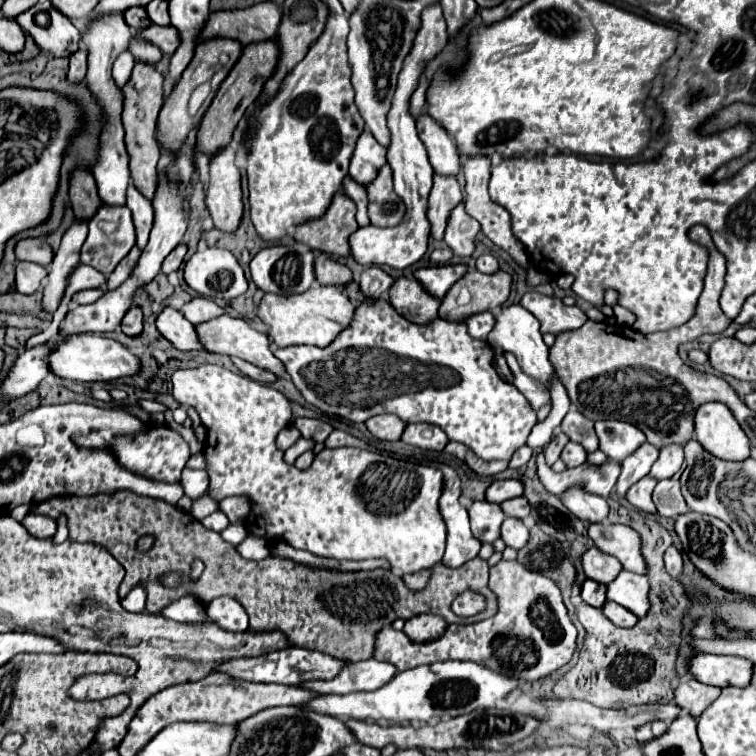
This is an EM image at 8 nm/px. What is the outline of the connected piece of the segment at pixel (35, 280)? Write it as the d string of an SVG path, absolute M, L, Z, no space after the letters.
M17 261L15 267L15 287L23 295L31 295L39 289L43 277L47 277L47 269L37 263L27 263L27 261Z

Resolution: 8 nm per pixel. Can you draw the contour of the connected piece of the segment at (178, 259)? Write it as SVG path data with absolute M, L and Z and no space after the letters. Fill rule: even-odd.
M179 243L179 245L165 257L165 263L163 263L161 271L167 273L167 275L173 273L173 271L177 271L177 269L181 267L181 263L183 263L185 253L187 253L187 245L185 245L185 243Z

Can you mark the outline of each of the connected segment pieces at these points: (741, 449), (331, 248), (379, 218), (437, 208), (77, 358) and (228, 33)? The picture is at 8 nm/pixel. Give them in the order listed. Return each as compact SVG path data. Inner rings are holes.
M703 403L695 413L697 441L719 459L741 461L749 457L749 439L723 403Z
M341 191L333 195L329 211L321 219L311 219L295 227L295 241L307 245L313 251L325 251L341 257L349 253L349 235L357 229L355 203Z
M385 165L377 173L377 179L365 185L369 205L367 215L375 227L395 227L405 217L405 203L393 191L391 167Z
M435 173L433 177L433 187L429 191L429 207L427 207L427 219L431 223L431 235L441 241L445 227L447 227L447 217L449 211L463 199L461 187L455 177L451 175L441 175Z
M71 335L69 339L61 341L49 353L49 371L59 379L79 381L79 383L95 383L95 381L111 381L125 375L133 375L139 371L139 359L125 349L121 343L101 337L101 335Z
M273 1L257 3L249 9L239 11L219 11L211 13L207 25L201 31L199 41L209 37L231 37L241 39L243 45L255 41L267 41L277 35L281 25L281 7Z

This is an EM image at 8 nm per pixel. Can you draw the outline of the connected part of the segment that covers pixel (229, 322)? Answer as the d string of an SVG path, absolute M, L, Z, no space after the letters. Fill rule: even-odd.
M219 315L217 319L209 319L209 323L195 325L195 331L197 331L203 347L209 353L223 353L223 355L229 355L229 357L241 357L241 359L257 365L257 367L269 369L275 375L285 373L283 363L279 359L275 359L275 355L269 351L269 337L265 333L259 333L259 331L251 329L247 325L247 321L243 321L243 319L235 319L235 317L229 317L229 315Z

